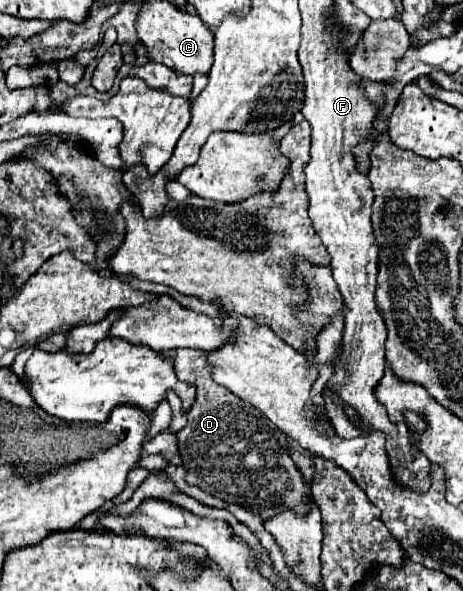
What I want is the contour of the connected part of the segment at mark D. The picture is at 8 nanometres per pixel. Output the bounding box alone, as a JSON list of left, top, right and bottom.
[166,348,312,522]

